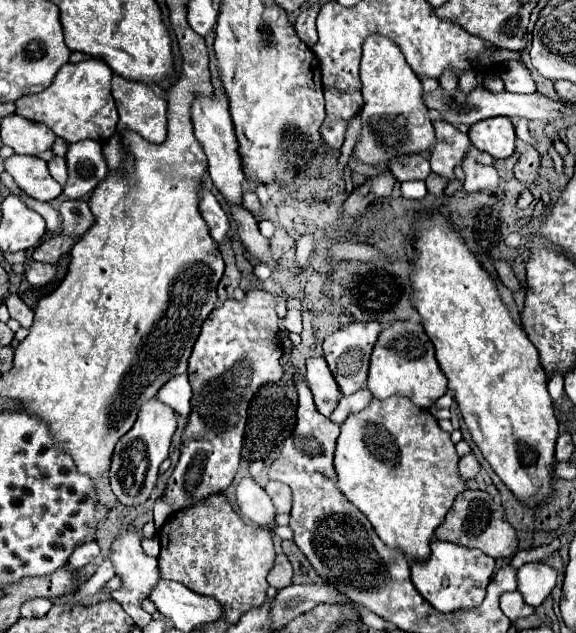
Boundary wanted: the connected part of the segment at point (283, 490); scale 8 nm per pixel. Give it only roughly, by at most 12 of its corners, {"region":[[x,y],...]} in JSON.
{"region":[[268,482],[266,492],[276,514],[290,514],[292,492],[282,482]]}

